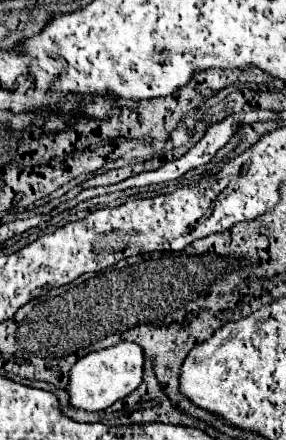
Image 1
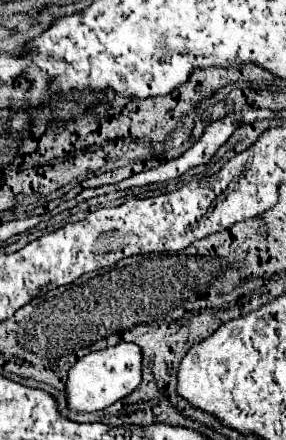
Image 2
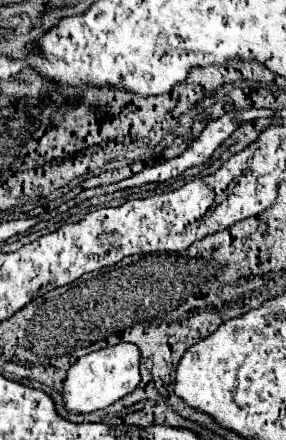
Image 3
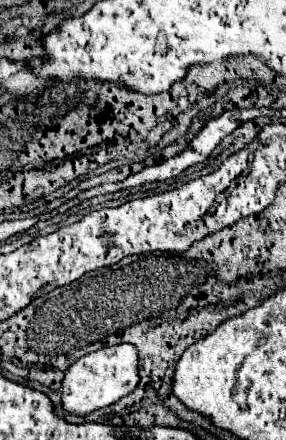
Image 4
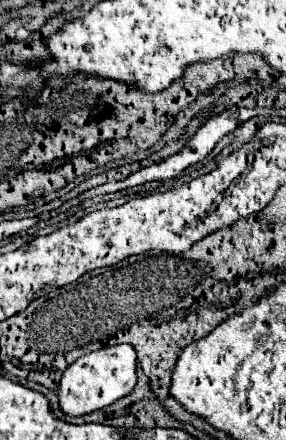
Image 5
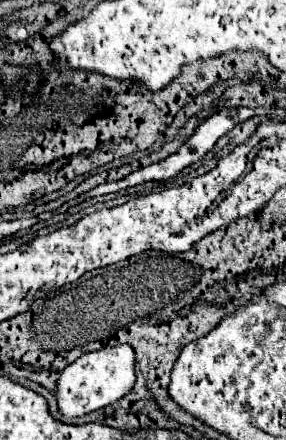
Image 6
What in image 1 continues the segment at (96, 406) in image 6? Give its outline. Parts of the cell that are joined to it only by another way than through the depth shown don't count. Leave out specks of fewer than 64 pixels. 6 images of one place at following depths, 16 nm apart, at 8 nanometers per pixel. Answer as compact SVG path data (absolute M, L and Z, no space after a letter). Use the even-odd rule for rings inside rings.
M122 342L118 346L96 350L78 360L70 370L70 404L82 410L104 410L128 396L140 386L144 376L144 350L136 342Z

